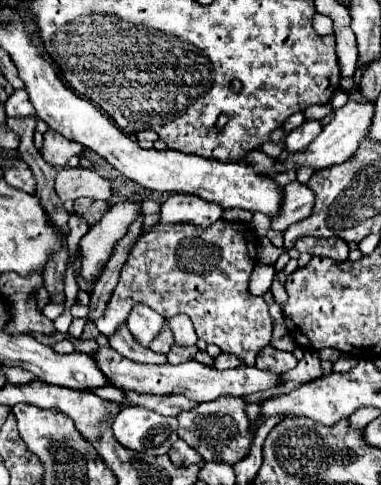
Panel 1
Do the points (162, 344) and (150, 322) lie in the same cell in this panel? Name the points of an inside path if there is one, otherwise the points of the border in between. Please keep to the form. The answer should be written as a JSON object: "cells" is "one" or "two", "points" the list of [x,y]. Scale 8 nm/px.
{"cells":"two","points":[[149,347],[149,345],[154,341],[154,338],[157,337],[158,332],[162,329],[162,326],[165,323],[167,323]]}

